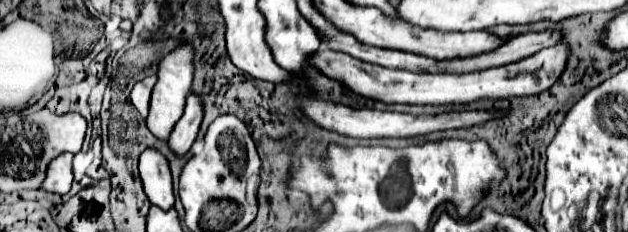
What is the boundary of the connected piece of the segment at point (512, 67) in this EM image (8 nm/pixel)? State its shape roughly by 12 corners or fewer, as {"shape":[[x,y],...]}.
{"shape":[[321,46],[313,66],[395,104],[541,94],[565,46],[471,74],[415,74]]}

